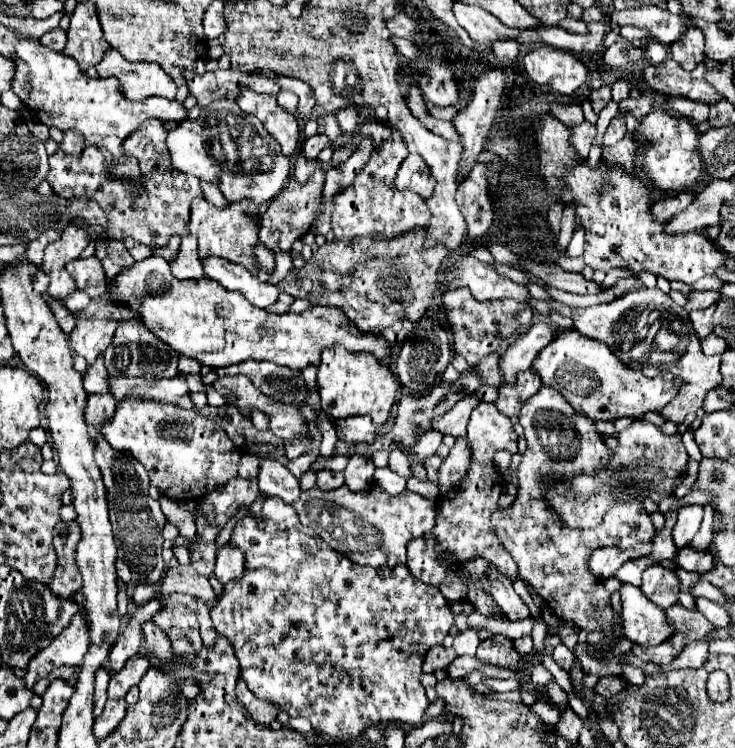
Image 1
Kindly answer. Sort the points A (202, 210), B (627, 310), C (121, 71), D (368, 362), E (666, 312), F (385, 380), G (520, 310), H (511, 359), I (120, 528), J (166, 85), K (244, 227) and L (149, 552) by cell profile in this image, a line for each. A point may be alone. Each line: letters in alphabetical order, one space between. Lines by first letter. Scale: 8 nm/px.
A K
B E
C J
D F
G
H
I L

